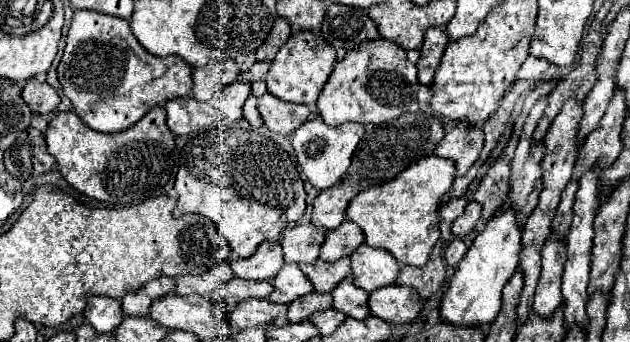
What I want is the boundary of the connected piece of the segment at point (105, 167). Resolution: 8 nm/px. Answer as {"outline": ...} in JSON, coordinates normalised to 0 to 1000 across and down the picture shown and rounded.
{"outline":[[[257,310],[241,316],[213,374],[175,398],[140,374],[114,322],[95,327],[76,363],[73,421],[105,532],[156,591],[202,605],[235,585],[238,567],[241,579],[257,567],[276,573],[270,550],[276,398],[263,368],[263,322]]]}

